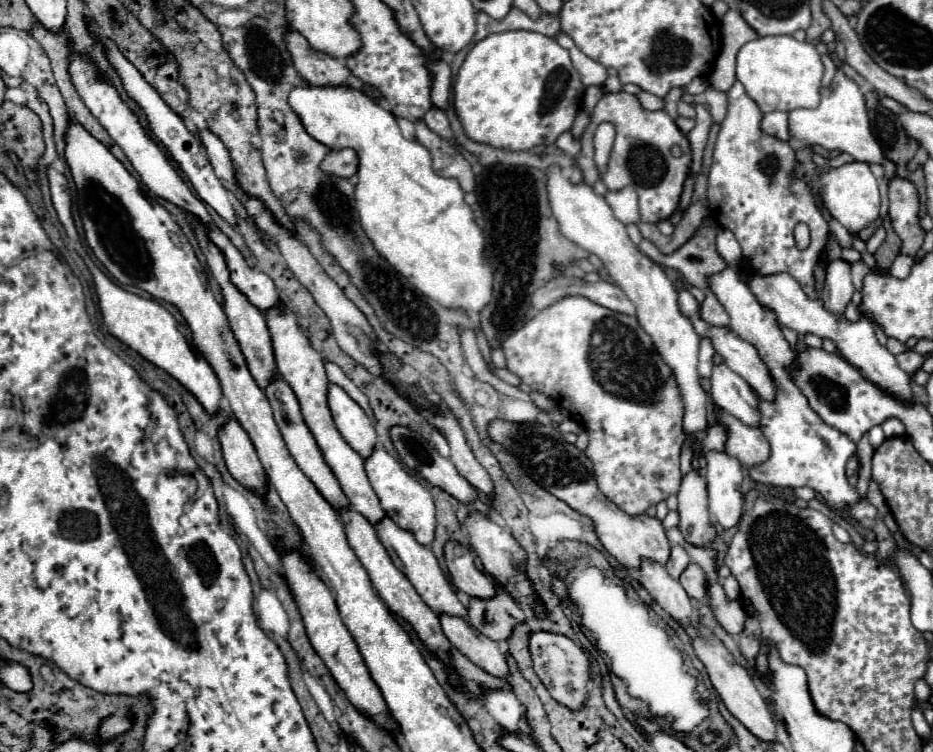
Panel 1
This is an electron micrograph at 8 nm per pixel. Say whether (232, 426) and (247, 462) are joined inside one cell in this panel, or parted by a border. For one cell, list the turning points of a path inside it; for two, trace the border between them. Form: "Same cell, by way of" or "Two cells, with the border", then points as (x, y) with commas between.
Same cell, by way of (243, 446)

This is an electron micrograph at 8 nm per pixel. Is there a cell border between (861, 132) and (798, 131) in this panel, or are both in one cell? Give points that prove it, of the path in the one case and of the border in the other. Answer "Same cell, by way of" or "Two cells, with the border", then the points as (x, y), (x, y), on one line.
Same cell, by way of (821, 124)

